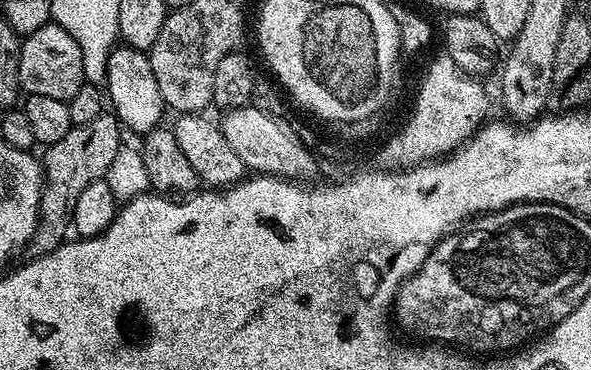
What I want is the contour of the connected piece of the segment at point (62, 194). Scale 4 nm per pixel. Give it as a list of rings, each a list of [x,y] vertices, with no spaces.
[[[102,114],[95,122],[74,124],[73,128],[59,142],[48,145],[43,155],[43,187],[41,189],[41,216],[37,220],[37,228],[27,248],[33,256],[42,256],[58,248],[66,239],[65,231],[71,228],[71,217],[75,202],[79,202],[79,194],[91,186],[91,182],[104,178],[107,170],[111,170],[111,162],[115,162],[115,154],[123,147],[121,140],[122,125],[116,116]]]

